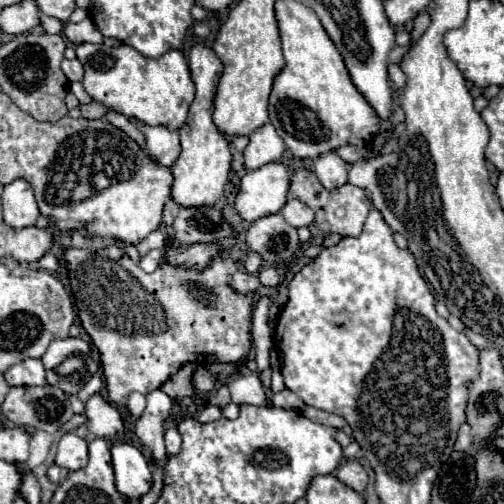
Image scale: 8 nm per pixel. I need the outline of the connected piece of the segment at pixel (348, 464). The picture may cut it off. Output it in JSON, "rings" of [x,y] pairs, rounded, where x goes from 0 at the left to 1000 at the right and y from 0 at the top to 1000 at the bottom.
{"rings":[[[688,911],[688,915],[681,915],[681,919],[669,927],[665,942],[669,942],[669,950],[673,950],[677,958],[685,958],[685,962],[696,966],[696,970],[704,970],[708,978],[720,978],[724,966],[728,966],[728,954],[732,954],[724,927],[720,927],[708,911]]]}

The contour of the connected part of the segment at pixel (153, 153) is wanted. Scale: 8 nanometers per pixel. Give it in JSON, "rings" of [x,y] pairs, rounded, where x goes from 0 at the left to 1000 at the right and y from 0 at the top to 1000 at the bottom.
{"rings":[[[256,236],[264,248],[272,248],[292,280],[292,304],[300,315],[308,315],[323,331],[339,331],[347,323],[347,312],[355,312],[355,264],[343,256],[331,256],[323,248],[292,248],[272,236]]]}

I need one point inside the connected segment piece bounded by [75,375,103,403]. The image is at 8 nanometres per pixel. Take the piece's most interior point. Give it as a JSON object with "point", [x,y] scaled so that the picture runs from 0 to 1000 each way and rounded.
{"point":[187,764]}

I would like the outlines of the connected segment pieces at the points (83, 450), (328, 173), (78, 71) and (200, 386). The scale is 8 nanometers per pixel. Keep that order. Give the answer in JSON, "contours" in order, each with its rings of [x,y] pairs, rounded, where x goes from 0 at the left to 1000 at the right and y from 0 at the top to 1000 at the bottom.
{"contours":[[[[129,859],[113,883],[109,923],[137,935],[165,931],[165,923],[173,923],[173,875],[145,859]]],[[[641,304],[621,319],[621,335],[633,351],[633,359],[641,359],[645,375],[665,375],[665,367],[681,367],[681,359],[688,359],[688,323],[665,304]]],[[[125,117],[121,137],[125,137],[125,145],[133,149],[137,161],[161,161],[165,157],[165,129],[161,129],[157,117],[145,117],[145,121]]],[[[395,728],[387,740],[383,740],[383,768],[387,776],[395,780],[415,780],[423,772],[423,748],[403,732]]]]}

